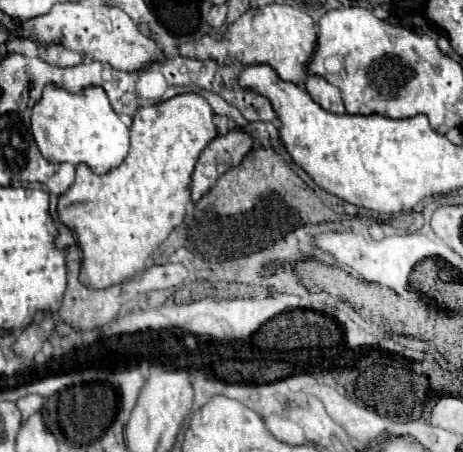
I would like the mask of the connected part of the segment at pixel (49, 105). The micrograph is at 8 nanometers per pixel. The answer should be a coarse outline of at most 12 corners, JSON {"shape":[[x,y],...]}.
{"shape":[[46,84],[32,134],[50,162],[104,174],[128,128],[102,86]]}

